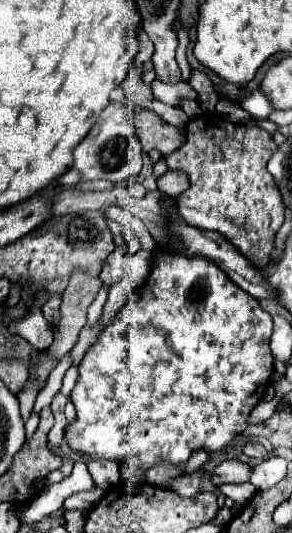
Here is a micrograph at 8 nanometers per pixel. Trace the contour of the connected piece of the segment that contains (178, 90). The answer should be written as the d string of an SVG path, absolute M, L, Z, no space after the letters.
M153 79L151 83L151 89L153 89L153 95L155 99L167 103L167 105L179 105L181 97L191 97L191 99L197 99L197 93L193 91L193 87L189 83L177 83L177 85L169 85L169 83L163 83L159 79Z

